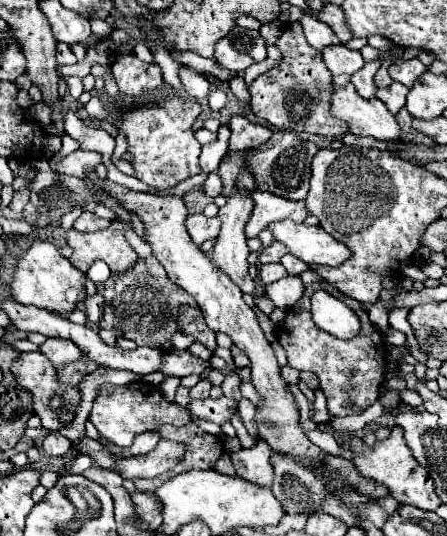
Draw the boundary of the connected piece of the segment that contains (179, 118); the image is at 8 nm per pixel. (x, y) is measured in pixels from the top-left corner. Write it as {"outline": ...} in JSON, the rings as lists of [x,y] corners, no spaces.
{"outline":[[[172,94],[162,98],[160,102],[142,102],[126,106],[118,98],[108,100],[106,108],[110,110],[110,118],[114,120],[116,128],[128,140],[126,152],[132,156],[130,164],[134,168],[134,178],[142,180],[150,188],[168,190],[184,182],[186,178],[200,174],[200,144],[192,132],[192,124],[202,112],[202,104],[198,100],[186,100],[178,94]]]}

